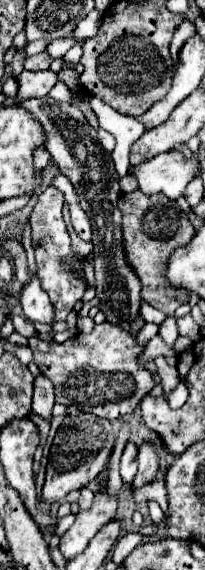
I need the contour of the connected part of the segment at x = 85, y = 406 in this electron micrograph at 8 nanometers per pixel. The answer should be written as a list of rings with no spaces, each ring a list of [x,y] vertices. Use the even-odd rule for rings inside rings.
[[[109,322],[97,324],[89,334],[77,334],[63,344],[29,338],[29,346],[33,350],[35,364],[57,390],[57,404],[75,406],[81,412],[115,420],[131,414],[141,398],[155,388],[151,372],[139,366],[139,356],[145,344],[137,344],[129,330]]]

